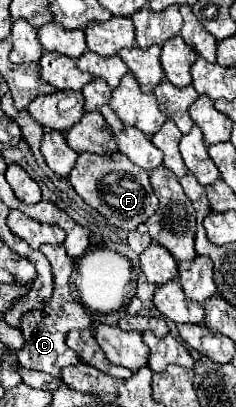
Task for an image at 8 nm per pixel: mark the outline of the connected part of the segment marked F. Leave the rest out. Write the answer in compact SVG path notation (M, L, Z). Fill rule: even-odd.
M118 151L112 155L80 153L70 173L70 185L84 203L94 207L110 225L122 231L136 231L136 227L146 223L158 205L158 197L150 187L148 173L136 169L136 165L132 165L130 159Z

